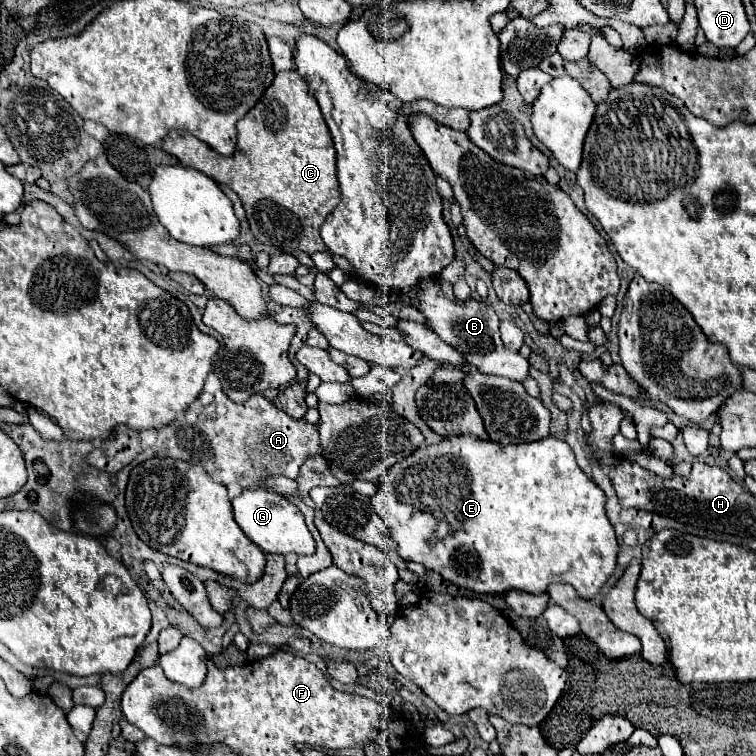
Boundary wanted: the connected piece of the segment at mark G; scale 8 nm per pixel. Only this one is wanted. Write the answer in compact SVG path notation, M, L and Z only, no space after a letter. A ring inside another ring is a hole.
M257 487L257 489L245 489L231 503L237 525L263 553L311 555L315 551L315 539L305 525L303 513L293 503L289 503L283 495Z

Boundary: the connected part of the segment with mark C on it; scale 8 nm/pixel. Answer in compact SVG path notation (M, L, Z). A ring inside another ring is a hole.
M295 69L275 73L271 87L267 87L259 103L237 123L237 147L233 155L227 157L211 151L209 145L187 131L171 131L163 139L163 149L183 165L205 173L217 183L229 185L241 197L251 233L259 243L283 253L305 251L313 255L325 251L333 257L335 267L345 271L349 279L357 279L351 263L331 253L321 239L321 225L341 195L337 153L319 105Z

